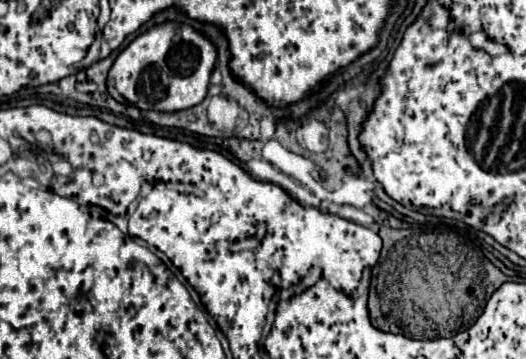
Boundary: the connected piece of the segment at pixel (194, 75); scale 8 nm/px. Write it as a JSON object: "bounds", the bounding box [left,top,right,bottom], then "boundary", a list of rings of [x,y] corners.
{"bounds":[107,20,217,110],"boundary":[[[169,20],[139,34],[117,56],[107,76],[107,90],[117,102],[129,102],[141,110],[185,110],[207,96],[215,60],[217,48],[205,34],[197,32],[193,26]]]}

